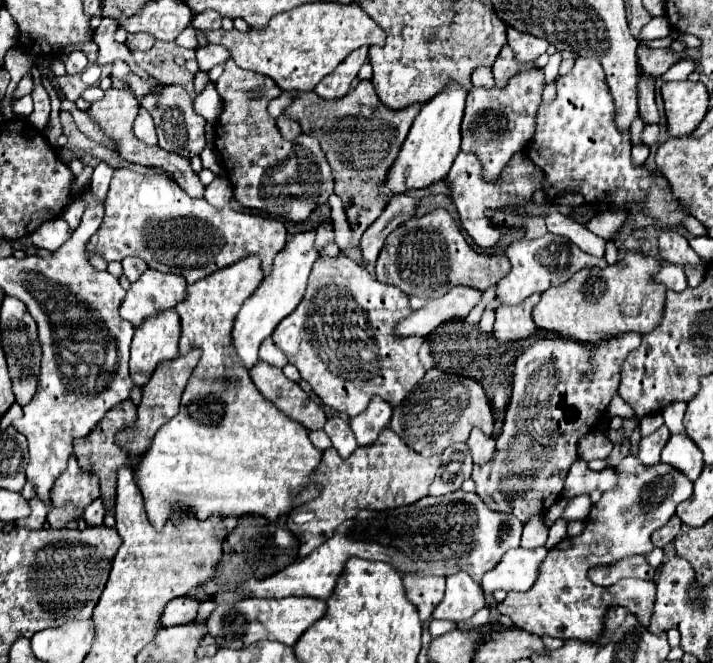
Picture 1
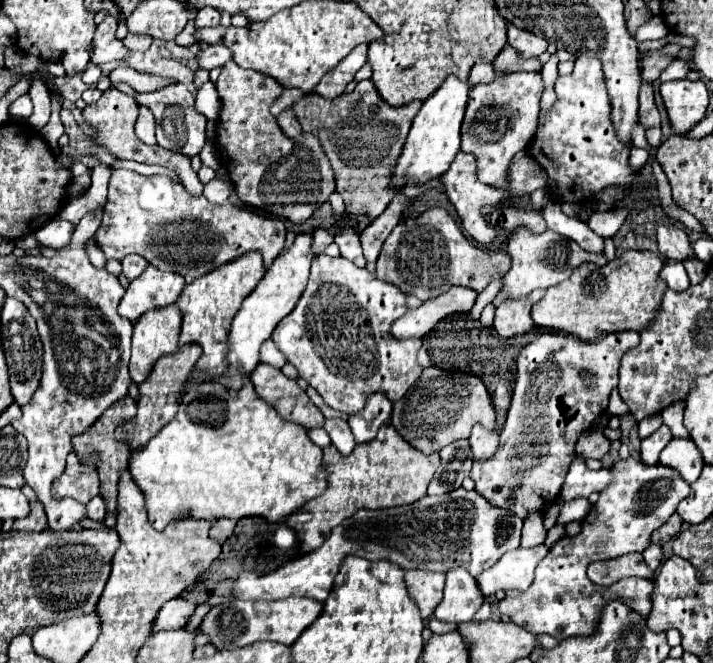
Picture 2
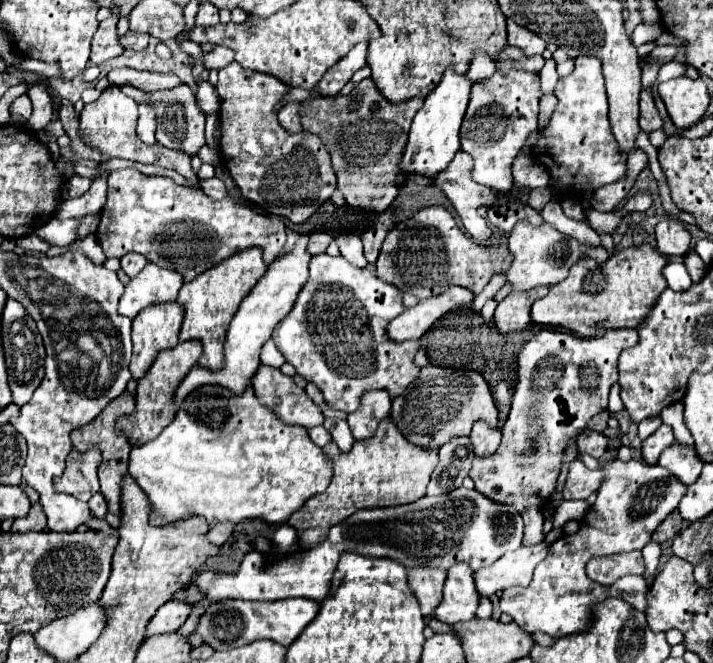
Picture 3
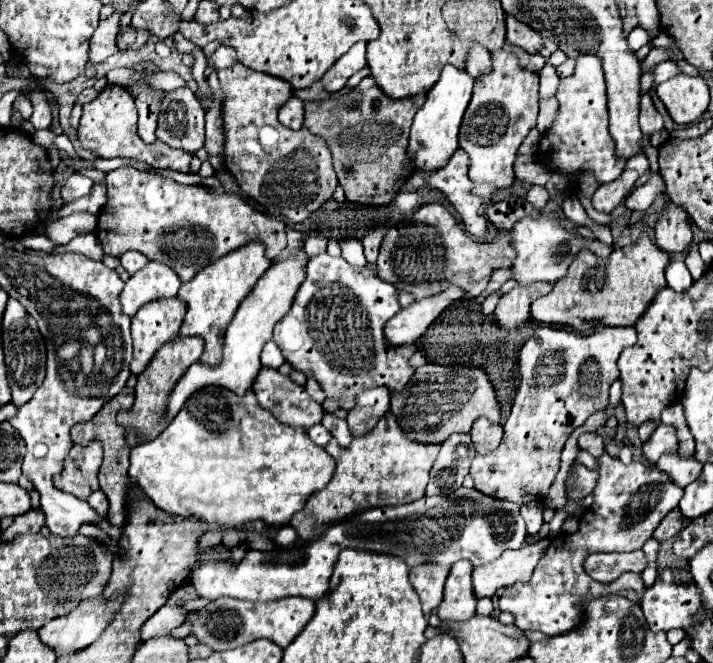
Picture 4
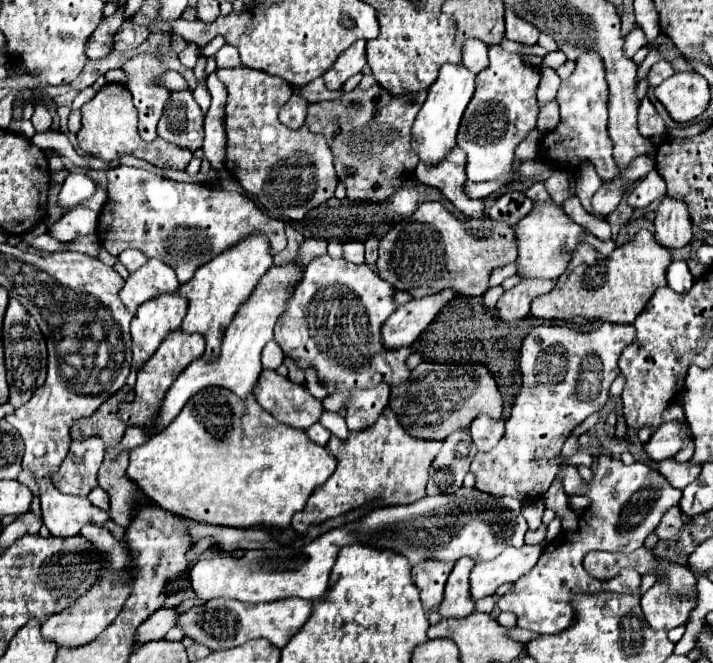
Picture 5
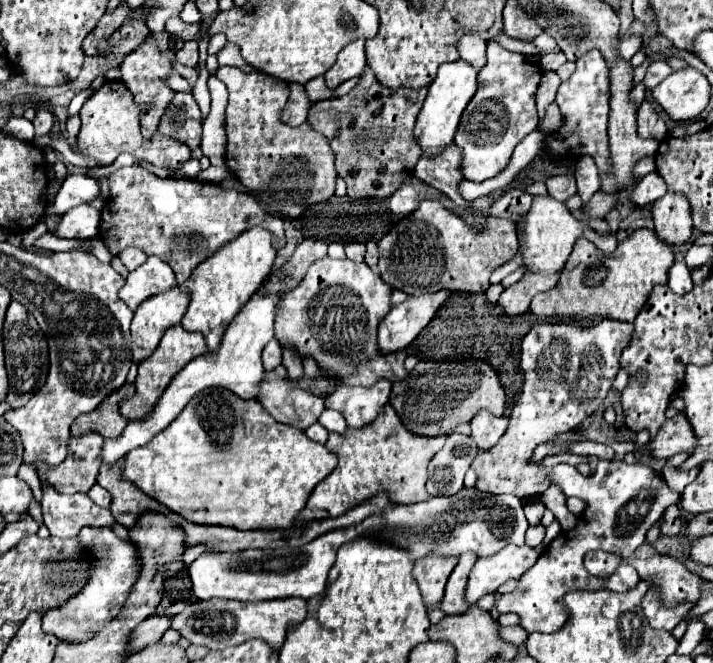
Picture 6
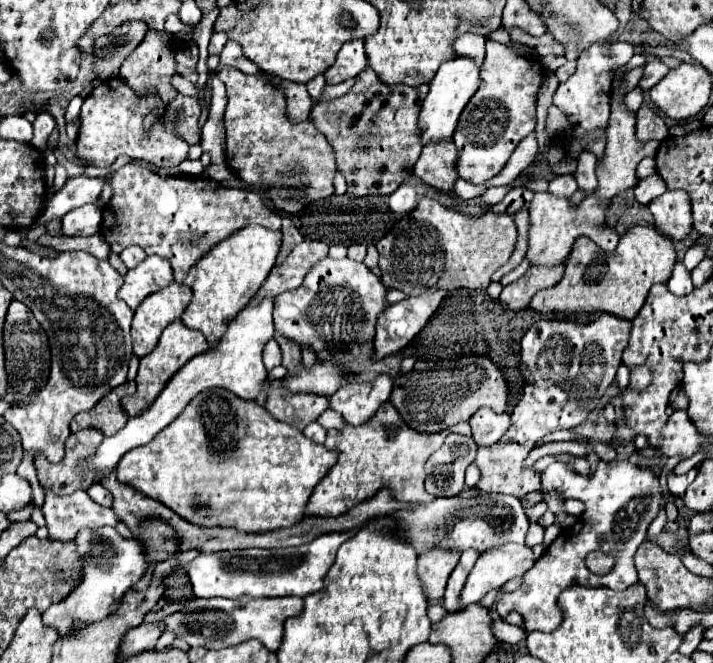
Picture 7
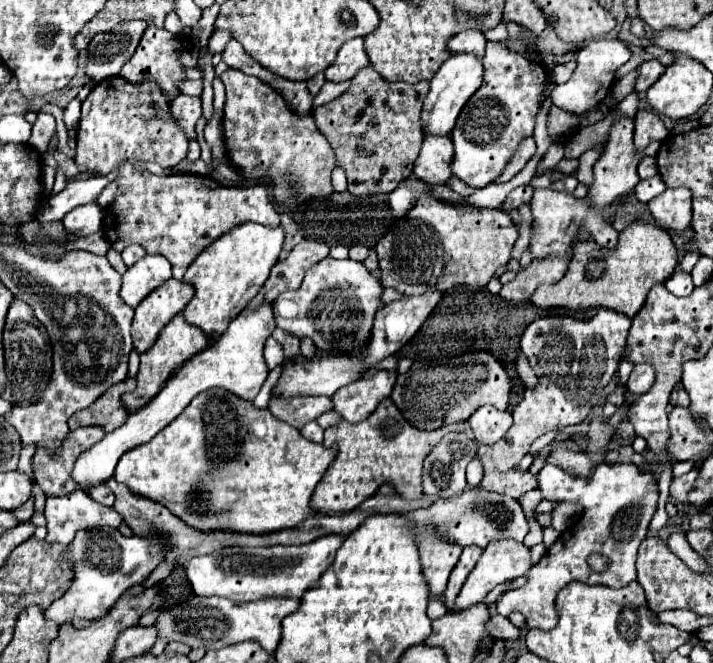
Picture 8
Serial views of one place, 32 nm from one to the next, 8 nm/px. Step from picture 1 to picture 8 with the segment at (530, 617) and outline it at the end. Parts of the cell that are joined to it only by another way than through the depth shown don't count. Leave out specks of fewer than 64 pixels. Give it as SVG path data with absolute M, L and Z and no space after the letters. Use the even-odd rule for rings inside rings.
M602 462L602 464L596 466L592 478L572 476L566 470L560 470L560 466L556 466L556 464L548 464L538 474L538 478L540 478L540 490L542 490L546 500L554 498L556 502L580 502L584 506L584 512L576 518L576 524L572 524L568 530L562 532L562 536L558 538L558 544L554 542L546 550L542 560L526 572L526 584L520 590L504 592L502 598L496 602L496 608L498 608L498 614L502 614L502 616L508 616L510 612L524 614L528 628L552 630L558 624L558 612L554 608L554 602L556 602L558 592L566 584L578 580L578 582L584 582L584 584L590 584L590 586L602 584L602 586L610 586L610 588L622 588L622 586L628 586L630 582L637 579L636 552L638 552L640 542L646 538L648 524L650 524L650 520L652 520L652 516L654 516L654 512L658 508L658 482L650 472L640 472L630 462L614 462L614 464ZM592 552L600 552L606 558L610 558L610 566L606 568L606 572L602 572L602 574L592 572L592 568L586 562L586 558Z

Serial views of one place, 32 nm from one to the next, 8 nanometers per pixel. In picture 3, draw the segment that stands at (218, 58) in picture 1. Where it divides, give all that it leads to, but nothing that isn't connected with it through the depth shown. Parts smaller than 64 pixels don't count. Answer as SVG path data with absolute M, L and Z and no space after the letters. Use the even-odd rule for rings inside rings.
M214 46L210 52L202 54L202 64L206 70L228 66L232 60L234 60L234 52L230 48L224 48L224 46Z

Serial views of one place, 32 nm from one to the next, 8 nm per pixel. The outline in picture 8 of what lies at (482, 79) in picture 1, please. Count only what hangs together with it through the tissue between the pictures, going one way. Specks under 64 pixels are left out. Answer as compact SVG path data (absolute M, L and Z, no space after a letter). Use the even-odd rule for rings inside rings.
M464 30L460 34L456 34L454 38L450 38L450 50L454 54L474 54L478 58L484 56L484 46L486 46L486 38L484 34L476 32L476 30Z

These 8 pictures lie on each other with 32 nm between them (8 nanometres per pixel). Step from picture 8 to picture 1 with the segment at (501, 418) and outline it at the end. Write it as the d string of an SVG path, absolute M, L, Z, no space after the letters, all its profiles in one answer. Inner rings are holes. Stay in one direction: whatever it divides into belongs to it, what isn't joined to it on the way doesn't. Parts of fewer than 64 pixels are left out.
M474 428L470 432L470 438L466 440L468 444L468 450L472 454L472 460L474 464L486 464L492 460L492 454L496 450L496 440L492 436L486 436L482 434L482 430Z

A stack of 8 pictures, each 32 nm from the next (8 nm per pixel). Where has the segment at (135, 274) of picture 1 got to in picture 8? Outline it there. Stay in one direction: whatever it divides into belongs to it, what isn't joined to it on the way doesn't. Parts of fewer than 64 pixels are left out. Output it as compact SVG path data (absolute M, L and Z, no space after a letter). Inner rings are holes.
M128 246L124 252L122 252L122 258L124 258L124 264L126 266L134 266L140 258L146 256L146 250L142 250L142 246Z

